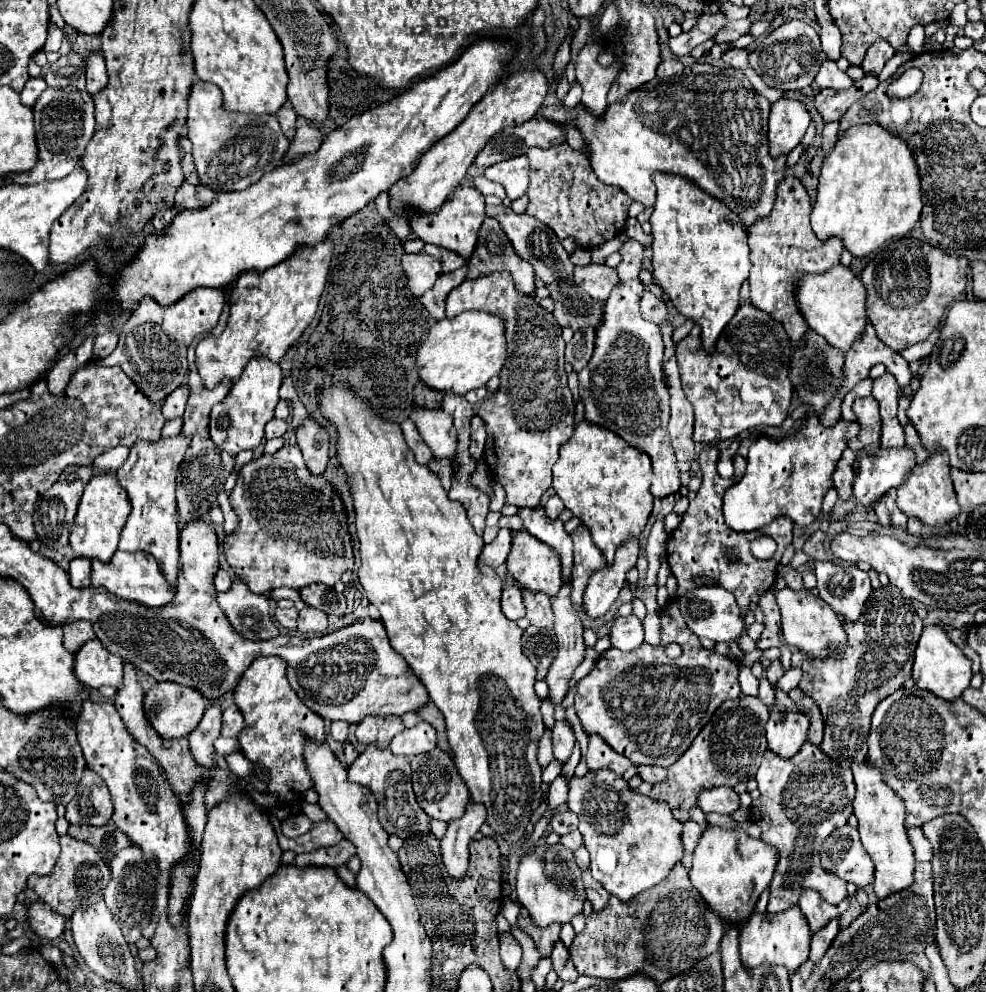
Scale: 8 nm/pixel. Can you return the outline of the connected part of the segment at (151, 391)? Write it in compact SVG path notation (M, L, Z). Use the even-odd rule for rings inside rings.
M199 287L197 291L191 291L173 303L173 307L157 307L151 299L141 299L123 327L117 349L109 357L101 359L99 365L119 365L149 399L163 401L187 377L189 345L217 325L223 307L225 291L211 287Z

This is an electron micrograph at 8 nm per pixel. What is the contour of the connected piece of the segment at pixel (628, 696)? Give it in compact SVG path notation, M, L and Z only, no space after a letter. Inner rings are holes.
M671 601L661 609L660 619L663 639L659 647L651 647L643 643L639 649L631 653L613 653L611 647L599 657L595 669L577 683L575 711L585 735L587 737L599 735L609 747L613 747L613 751L631 759L633 765L661 765L661 767L673 765L693 743L695 735L707 725L707 721L717 711L717 707L727 699L741 697L739 679L737 679L739 663L735 663L737 659L703 649L699 637L693 635L687 629L685 621L681 619L679 604L675 601ZM669 643L679 643L683 655L677 659L665 657L661 651Z

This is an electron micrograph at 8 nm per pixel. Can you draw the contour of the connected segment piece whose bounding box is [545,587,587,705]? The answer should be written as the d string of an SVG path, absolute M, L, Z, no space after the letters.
M561 587L561 591L557 593L557 597L551 599L551 605L553 605L553 613L555 613L555 635L557 635L557 657L553 659L551 667L549 667L549 673L545 677L547 685L549 685L549 701L553 705L559 705L567 693L569 693L569 681L573 677L573 671L581 665L581 661L585 659L585 643L583 643L583 625L581 625L581 619L579 615L575 613L573 609L573 603L569 599L569 587Z

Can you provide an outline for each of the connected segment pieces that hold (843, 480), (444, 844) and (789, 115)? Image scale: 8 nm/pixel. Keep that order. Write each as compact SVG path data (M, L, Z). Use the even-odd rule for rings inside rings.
M847 447L835 467L835 473L833 473L833 487L837 489L837 495L841 501L849 501L849 497L851 497L853 463L855 463L855 453Z
M469 803L461 819L449 823L445 837L439 841L443 865L453 879L463 879L469 867L469 843L479 827L485 823L485 809L481 803Z
M779 99L771 105L769 115L769 155L773 159L781 155L789 155L803 139L811 117L801 101Z

